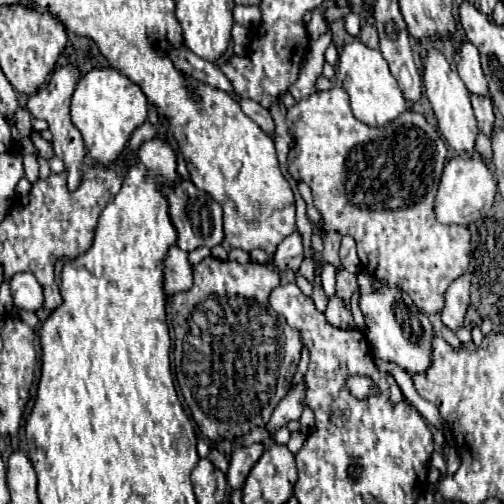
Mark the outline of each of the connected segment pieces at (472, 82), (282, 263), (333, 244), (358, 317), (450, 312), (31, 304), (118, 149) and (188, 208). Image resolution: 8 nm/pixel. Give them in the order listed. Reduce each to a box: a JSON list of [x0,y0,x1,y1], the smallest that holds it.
[[454,40,488,94],[272,232,302,272],[322,230,342,268],[350,292,364,328],[442,272,472,332],[10,272,44,312],[70,66,148,166],[162,178,224,252]]

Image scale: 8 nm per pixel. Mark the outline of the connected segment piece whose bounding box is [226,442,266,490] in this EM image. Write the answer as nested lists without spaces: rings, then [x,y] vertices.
[[[258,442],[258,444],[252,444],[252,446],[244,446],[244,448],[236,448],[234,454],[232,454],[232,460],[230,460],[230,468],[226,472],[228,476],[228,486],[232,490],[236,488],[242,488],[244,486],[244,480],[248,476],[248,472],[252,470],[252,466],[256,464],[256,460],[262,456],[264,452],[264,444]]]

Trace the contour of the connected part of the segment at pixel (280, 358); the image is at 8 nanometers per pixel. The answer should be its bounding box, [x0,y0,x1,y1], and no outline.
[172,256,302,442]

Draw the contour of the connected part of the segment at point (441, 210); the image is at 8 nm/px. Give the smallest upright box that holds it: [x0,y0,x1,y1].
[436,154,498,224]

